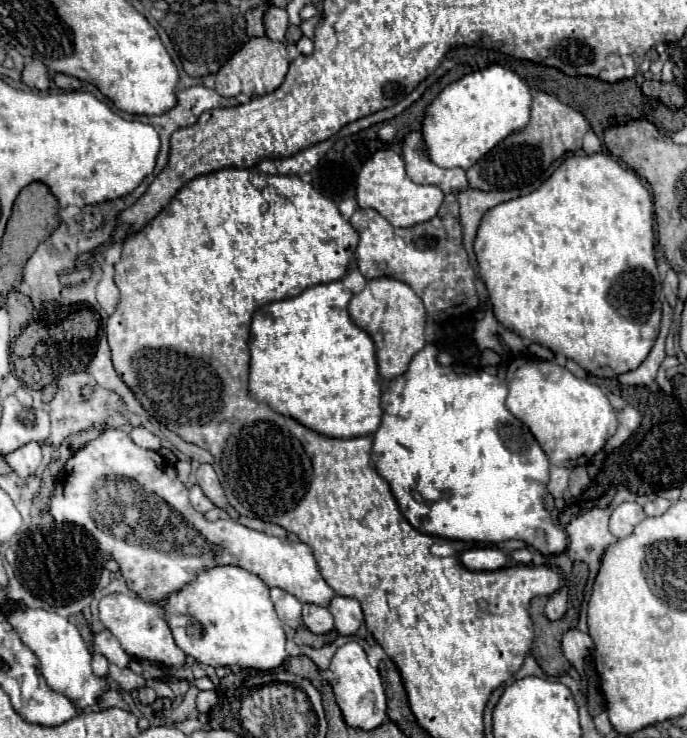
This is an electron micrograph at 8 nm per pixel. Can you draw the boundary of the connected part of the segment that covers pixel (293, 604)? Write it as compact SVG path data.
M271 588L271 602L275 604L275 610L277 610L281 622L285 622L291 628L297 628L301 624L301 606L303 604L293 594L289 594L281 588Z

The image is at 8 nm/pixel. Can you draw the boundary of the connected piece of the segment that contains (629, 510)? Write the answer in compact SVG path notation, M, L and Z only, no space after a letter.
M623 502L613 510L609 520L609 530L615 538L625 538L633 532L635 524L639 524L643 518L645 512L637 502Z

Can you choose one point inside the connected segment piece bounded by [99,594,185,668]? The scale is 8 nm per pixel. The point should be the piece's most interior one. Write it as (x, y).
(140, 628)

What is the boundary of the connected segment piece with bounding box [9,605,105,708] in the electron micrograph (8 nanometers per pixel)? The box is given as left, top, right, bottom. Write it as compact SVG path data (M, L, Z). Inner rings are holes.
M49 605L49 610L27 608L23 613L24 620L9 620L17 630L19 638L35 652L41 662L41 674L47 680L49 688L65 694L77 708L87 708L97 702L97 698L105 690L105 678L97 678L91 672L91 654L77 630L69 622L69 617L59 615L55 606Z

